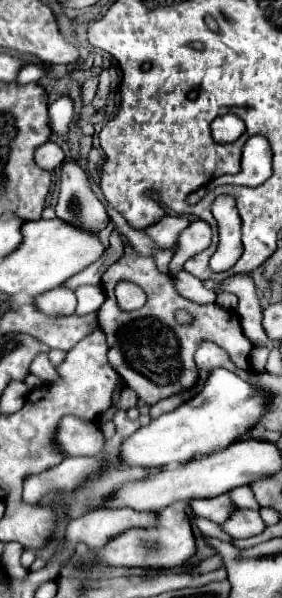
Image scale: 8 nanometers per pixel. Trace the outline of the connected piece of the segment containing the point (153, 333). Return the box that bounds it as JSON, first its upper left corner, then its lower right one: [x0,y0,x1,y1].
[98,238,252,406]

